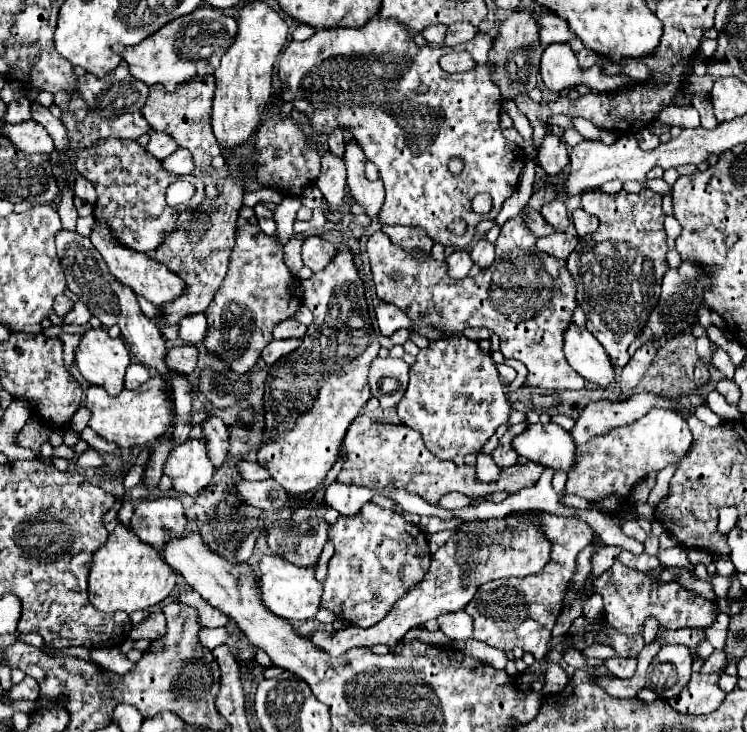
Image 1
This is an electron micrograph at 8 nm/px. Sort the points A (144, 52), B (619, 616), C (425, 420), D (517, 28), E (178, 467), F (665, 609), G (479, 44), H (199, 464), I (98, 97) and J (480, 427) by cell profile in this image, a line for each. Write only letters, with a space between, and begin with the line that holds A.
A
B F
C J
D
E H
G
I

